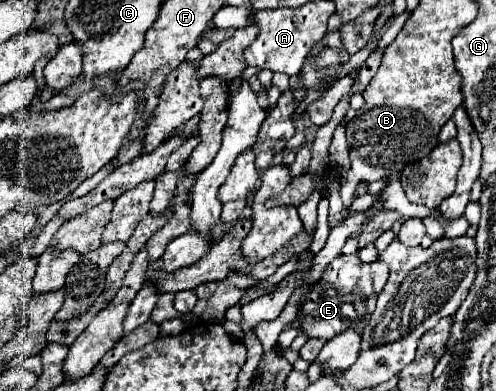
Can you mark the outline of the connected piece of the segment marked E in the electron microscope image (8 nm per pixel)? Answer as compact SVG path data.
M338 255L332 259L320 281L312 285L300 303L298 329L308 339L332 339L348 329L362 331L376 307L376 297L388 279L388 265L382 261L362 263L358 255Z

